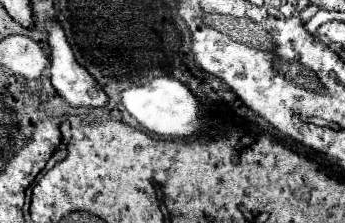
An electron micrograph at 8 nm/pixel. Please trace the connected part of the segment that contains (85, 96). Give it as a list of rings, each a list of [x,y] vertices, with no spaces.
[[[49,17],[45,21],[45,29],[47,29],[47,43],[49,43],[49,49],[51,49],[49,75],[51,75],[51,85],[55,87],[55,91],[73,107],[103,107],[107,103],[107,95],[97,85],[97,81],[93,81],[93,77],[85,71],[85,67],[81,67],[75,61],[73,51],[71,51],[69,43],[67,43],[67,37],[63,33],[61,23],[55,17]]]

